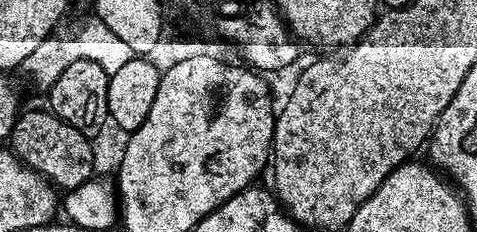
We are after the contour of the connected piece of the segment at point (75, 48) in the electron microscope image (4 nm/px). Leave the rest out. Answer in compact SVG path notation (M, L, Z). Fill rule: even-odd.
M90 17L79 27L64 32L61 30L47 37L42 43L38 43L33 54L28 55L20 64L19 72L32 78L33 83L41 92L46 93L58 81L58 76L62 75L71 63L76 63L79 59L97 63L110 76L133 58L135 58L135 53L121 38L117 37L100 19Z

